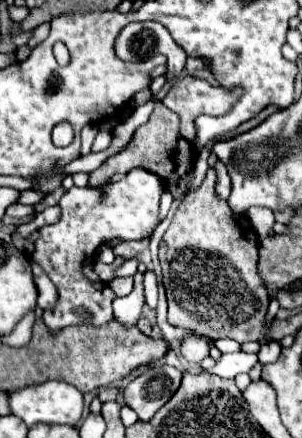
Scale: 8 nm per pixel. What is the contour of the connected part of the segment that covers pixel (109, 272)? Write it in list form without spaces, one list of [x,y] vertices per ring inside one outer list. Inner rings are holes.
[[[116,256],[116,260],[114,260],[112,264],[108,264],[108,266],[104,266],[104,268],[94,268],[94,270],[96,270],[96,274],[100,276],[102,282],[110,282],[112,278],[116,278],[116,270],[118,270],[122,264],[124,264],[124,258],[122,258],[122,256]]]

